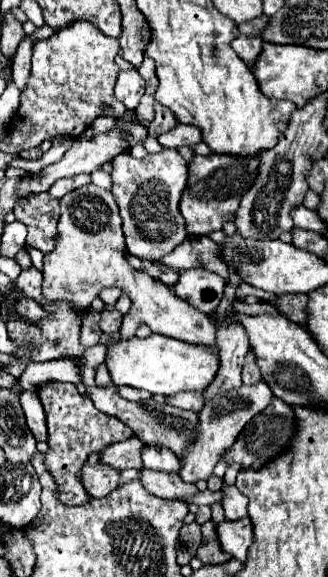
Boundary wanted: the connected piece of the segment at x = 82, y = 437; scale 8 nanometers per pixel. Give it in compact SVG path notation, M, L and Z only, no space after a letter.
M50 383L42 385L38 389L40 401L46 411L46 425L48 425L48 445L50 451L46 453L44 465L50 471L50 475L56 481L56 493L58 499L64 505L84 505L90 495L84 493L84 487L80 485L80 479L76 477L76 469L84 465L90 453L98 453L104 449L104 445L112 445L116 441L126 441L132 437L132 431L118 421L116 417L108 417L100 413L88 395L80 395L76 391L76 385L72 383Z

